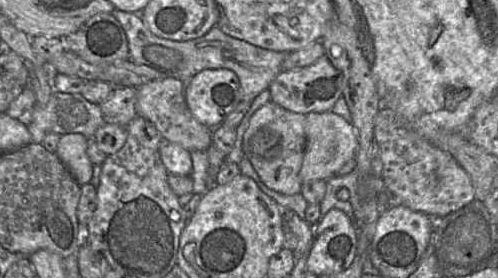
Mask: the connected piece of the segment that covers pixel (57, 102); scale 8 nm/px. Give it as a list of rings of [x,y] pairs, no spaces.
[[[52,89],[49,101],[45,106],[35,106],[23,113],[18,120],[25,123],[30,134],[31,143],[41,144],[46,135],[80,133],[87,138],[93,138],[95,132],[105,122],[99,105],[89,102],[80,93],[63,93]]]

